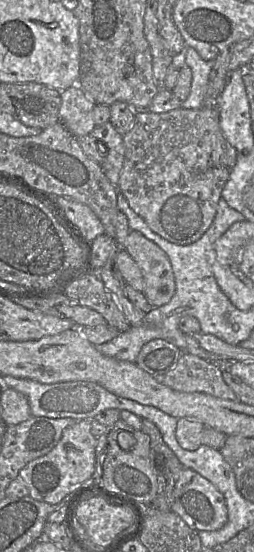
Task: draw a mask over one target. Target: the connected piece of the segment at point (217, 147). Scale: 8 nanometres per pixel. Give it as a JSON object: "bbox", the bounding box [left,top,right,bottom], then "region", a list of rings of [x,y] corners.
{"bbox":[117,50,237,245],"region":[[[229,50],[213,61],[203,105],[198,109],[178,108],[166,113],[138,110],[132,128],[123,136],[123,167],[117,185],[131,209],[149,228],[165,240],[178,245],[197,241],[209,228],[217,212],[222,190],[237,161],[237,150],[223,136],[220,128],[218,98],[228,79]]]}

